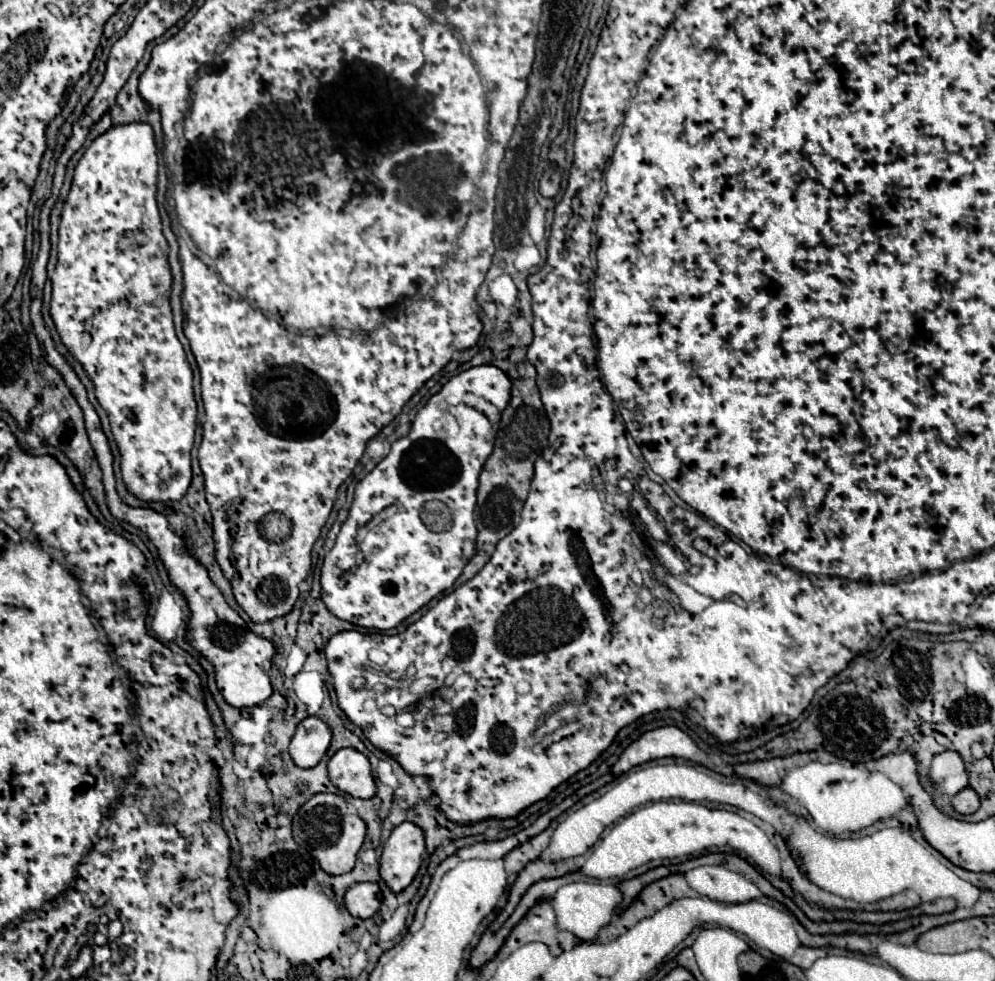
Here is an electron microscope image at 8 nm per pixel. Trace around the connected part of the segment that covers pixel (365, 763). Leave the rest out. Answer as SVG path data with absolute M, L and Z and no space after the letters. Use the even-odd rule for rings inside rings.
M355 748L337 750L327 762L331 782L355 798L373 798L377 794L371 764L365 754Z

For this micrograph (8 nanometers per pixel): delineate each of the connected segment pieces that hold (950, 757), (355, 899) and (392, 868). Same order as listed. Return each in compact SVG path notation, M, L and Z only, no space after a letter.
M945 750L937 754L931 764L931 780L939 792L951 794L951 796L967 788L969 776L967 776L963 758L953 750Z
M359 882L345 894L347 910L357 918L371 918L381 908L381 888L377 882Z
M413 822L399 824L383 846L381 876L393 892L401 892L415 878L425 852L425 834Z

